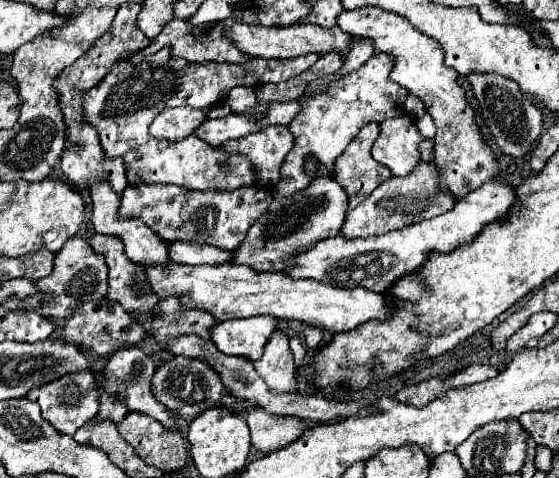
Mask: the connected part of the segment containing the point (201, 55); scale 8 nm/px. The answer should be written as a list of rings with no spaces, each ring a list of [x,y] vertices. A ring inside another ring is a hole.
[[[172,19],[172,21],[162,29],[162,33],[150,41],[150,45],[148,45],[146,49],[140,49],[140,51],[132,53],[128,61],[138,65],[140,61],[144,61],[146,57],[154,55],[154,51],[160,51],[160,49],[166,47],[166,45],[170,47],[170,57],[182,57],[182,59],[186,59],[188,63],[210,63],[210,61],[214,61],[214,63],[244,63],[246,59],[252,59],[252,55],[246,55],[244,51],[240,51],[240,49],[224,35],[224,25],[222,25],[220,21],[216,21],[216,23],[206,23],[206,25],[196,27],[196,25],[192,25],[190,21],[186,21],[186,19]]]

